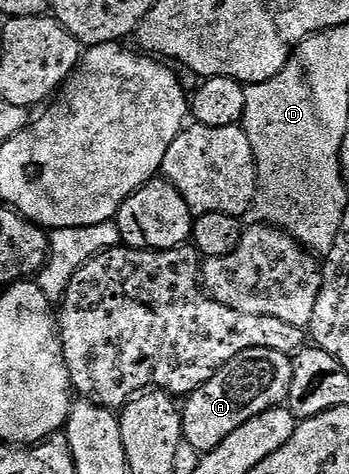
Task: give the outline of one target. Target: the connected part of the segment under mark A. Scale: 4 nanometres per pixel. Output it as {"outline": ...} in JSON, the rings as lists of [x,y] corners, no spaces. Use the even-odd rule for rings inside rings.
{"outline":[[[269,351],[247,356],[239,360],[229,372],[217,373],[195,393],[189,394],[181,406],[184,440],[192,443],[200,455],[220,447],[244,423],[269,409],[285,406],[290,400],[293,374],[294,363],[287,354]]]}

